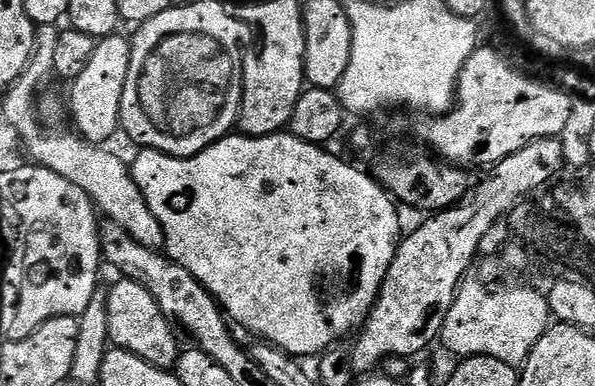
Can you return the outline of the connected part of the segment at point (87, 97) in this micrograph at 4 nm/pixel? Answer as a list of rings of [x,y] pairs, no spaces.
[[[114,32],[109,37],[102,37],[97,43],[95,52],[87,68],[78,78],[72,79],[67,97],[67,110],[73,114],[76,133],[89,142],[108,143],[113,133],[118,133],[121,125],[121,105],[123,104],[123,88],[127,84],[127,72],[131,72],[132,41],[128,37],[120,38]]]

